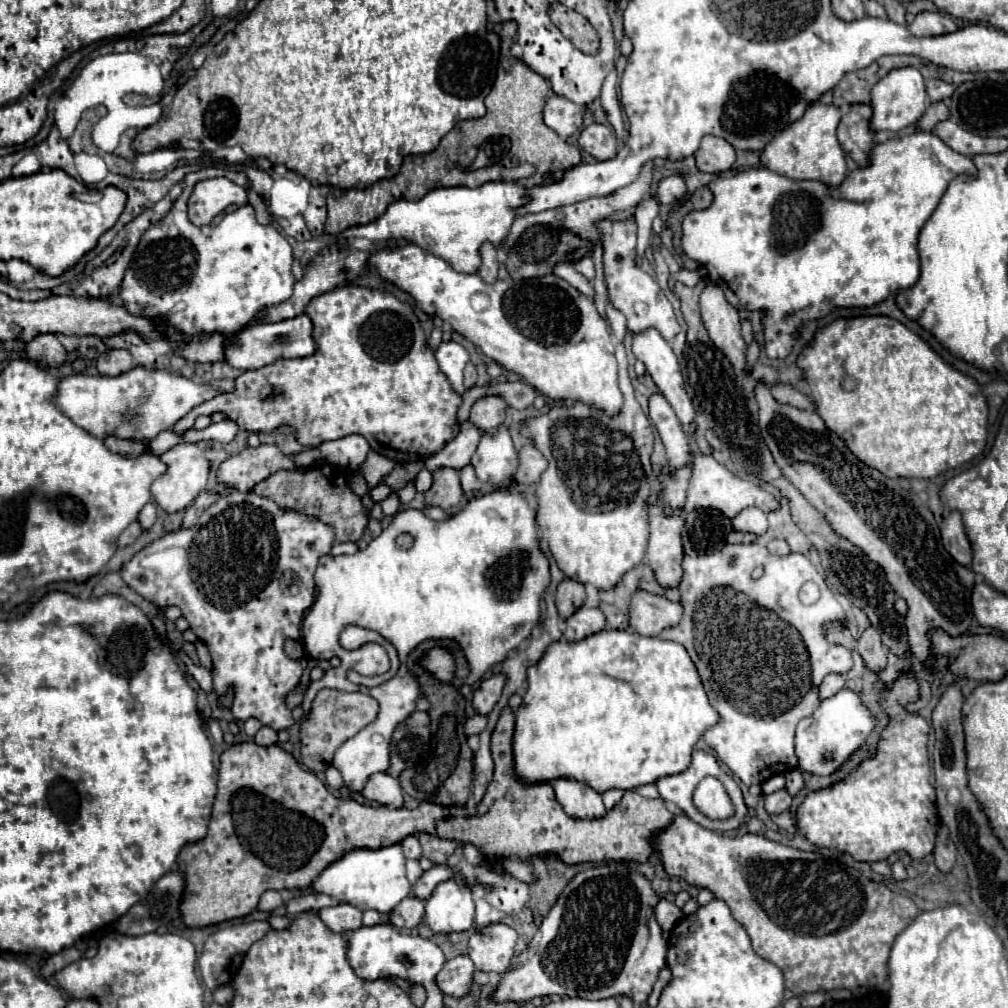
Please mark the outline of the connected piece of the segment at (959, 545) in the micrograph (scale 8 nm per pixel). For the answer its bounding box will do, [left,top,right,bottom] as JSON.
[942,511,972,565]

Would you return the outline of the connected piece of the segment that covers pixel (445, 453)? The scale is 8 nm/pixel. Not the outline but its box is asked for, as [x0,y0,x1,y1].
[424,421,482,471]

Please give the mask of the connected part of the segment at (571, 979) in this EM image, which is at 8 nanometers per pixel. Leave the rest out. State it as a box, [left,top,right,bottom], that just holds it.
[494,863,666,1005]

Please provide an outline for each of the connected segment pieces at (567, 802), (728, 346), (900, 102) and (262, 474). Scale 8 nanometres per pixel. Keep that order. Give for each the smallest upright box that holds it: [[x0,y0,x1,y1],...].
[[552,779,606,819],[700,283,746,369],[870,67,926,133],[216,445,298,491]]

